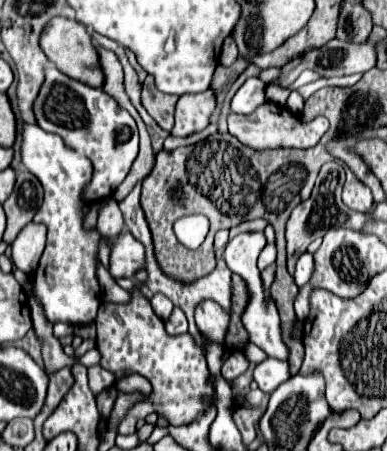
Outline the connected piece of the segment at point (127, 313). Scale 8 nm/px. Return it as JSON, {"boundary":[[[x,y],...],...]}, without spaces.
{"boundary":[[[135,288],[133,292],[133,300],[129,304],[111,304],[111,302],[103,302],[97,314],[97,350],[101,352],[101,366],[115,372],[117,378],[137,372],[141,376],[145,376],[151,384],[153,384],[153,394],[137,404],[135,408],[129,410],[129,414],[125,416],[125,420],[119,424],[119,434],[133,434],[135,432],[135,424],[137,420],[141,420],[141,416],[147,416],[151,412],[157,414],[165,414],[169,418],[169,422],[173,426],[181,426],[181,424],[189,424],[195,420],[197,414],[201,414],[209,402],[203,402],[203,396],[213,396],[215,390],[207,384],[209,378],[209,370],[207,370],[207,362],[203,360],[203,352],[195,346],[193,338],[189,334],[181,334],[181,336],[167,336],[163,320],[155,316],[149,300],[145,300],[145,296]]]}

